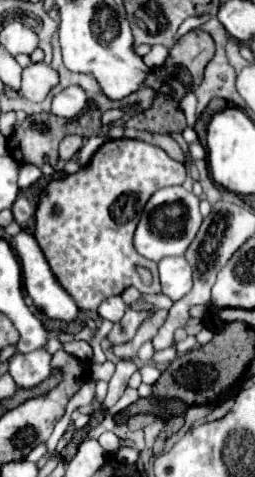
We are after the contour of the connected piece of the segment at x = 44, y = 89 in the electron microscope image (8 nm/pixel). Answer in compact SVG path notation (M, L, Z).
M44 62L30 64L22 72L22 96L30 102L42 102L58 82L60 74L52 66Z

